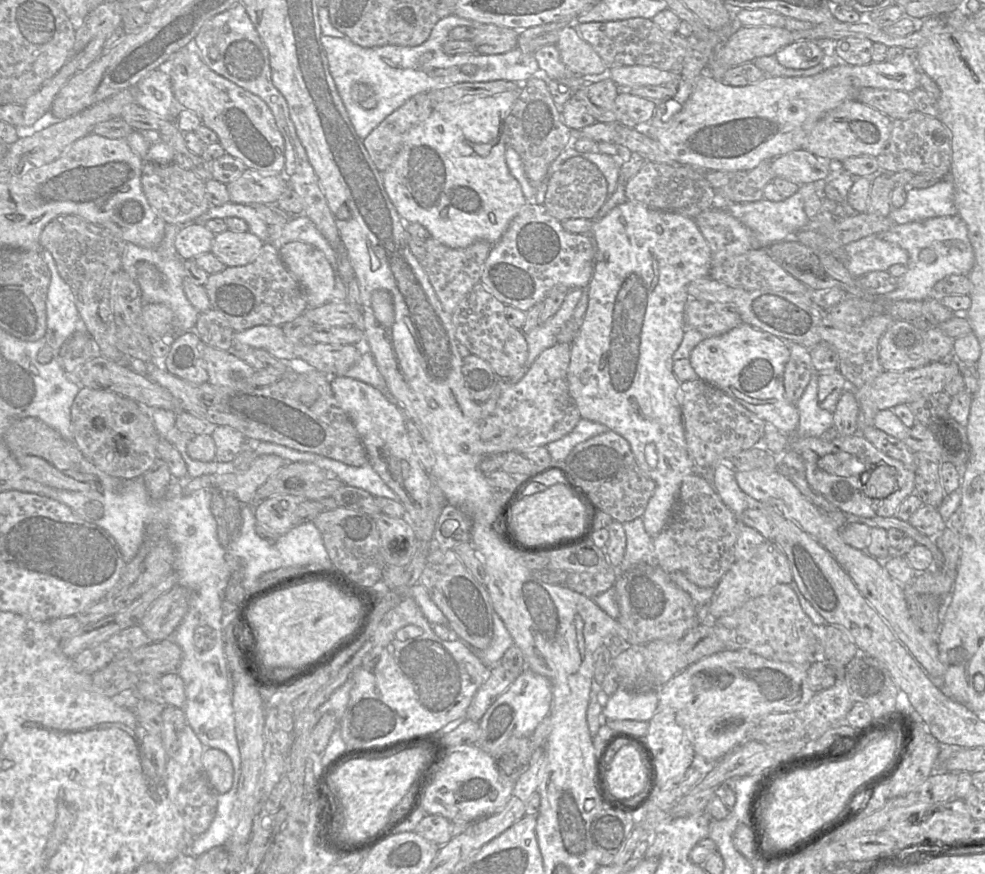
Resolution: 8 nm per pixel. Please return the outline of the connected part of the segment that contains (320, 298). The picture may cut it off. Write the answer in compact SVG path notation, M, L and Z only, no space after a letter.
M290 241L281 247L280 256L303 288L309 308L331 301L335 273L321 250L306 242Z

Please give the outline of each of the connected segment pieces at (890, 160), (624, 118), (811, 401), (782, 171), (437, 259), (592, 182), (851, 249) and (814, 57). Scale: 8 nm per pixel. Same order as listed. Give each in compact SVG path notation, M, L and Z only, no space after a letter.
M915 111L907 118L893 120L890 137L876 159L883 172L911 171L915 175L929 174L939 180L949 178L952 159L950 132L938 118Z
M619 92L615 99L615 114L619 124L642 131L656 110L656 102L631 94Z
M817 373L812 375L795 406L799 413L799 423L794 433L795 438L820 437L833 426L833 413L819 406Z
M794 150L770 161L773 177L782 178L797 185L826 180L833 170L844 171L840 162L819 159L803 150Z
M429 236L425 240L426 255L420 262L424 268L443 310L452 315L462 299L481 282L485 261L492 244L486 240L478 240L464 248L450 248Z
M575 156L562 163L551 176L544 206L561 222L570 218L591 219L607 199L607 182L602 172L589 160Z
M870 235L843 247L843 264L852 277L873 271L888 271L895 265L907 265L908 253L898 245Z
M797 40L778 50L774 56L786 68L808 69L818 65L824 53L814 41Z

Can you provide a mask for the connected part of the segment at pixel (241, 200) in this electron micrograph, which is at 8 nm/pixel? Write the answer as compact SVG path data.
M245 170L227 185L230 202L239 204L274 204L288 188L284 173L261 173Z

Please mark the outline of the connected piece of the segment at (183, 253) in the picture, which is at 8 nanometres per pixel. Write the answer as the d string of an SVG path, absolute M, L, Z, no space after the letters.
M204 223L186 224L175 237L175 247L183 260L193 260L211 251L214 237Z

